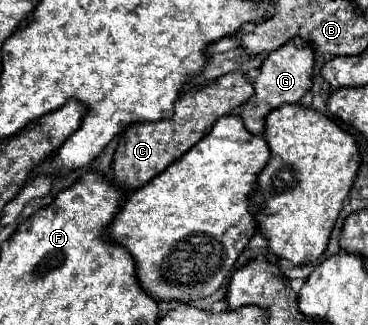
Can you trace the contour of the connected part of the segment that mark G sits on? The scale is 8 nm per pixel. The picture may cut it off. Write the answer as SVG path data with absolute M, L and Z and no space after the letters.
M302 37L290 39L286 45L272 51L264 59L260 67L260 75L254 81L256 95L250 97L238 111L246 129L254 135L262 135L268 113L284 103L298 103L302 95L312 87L312 77L314 77L314 49Z

